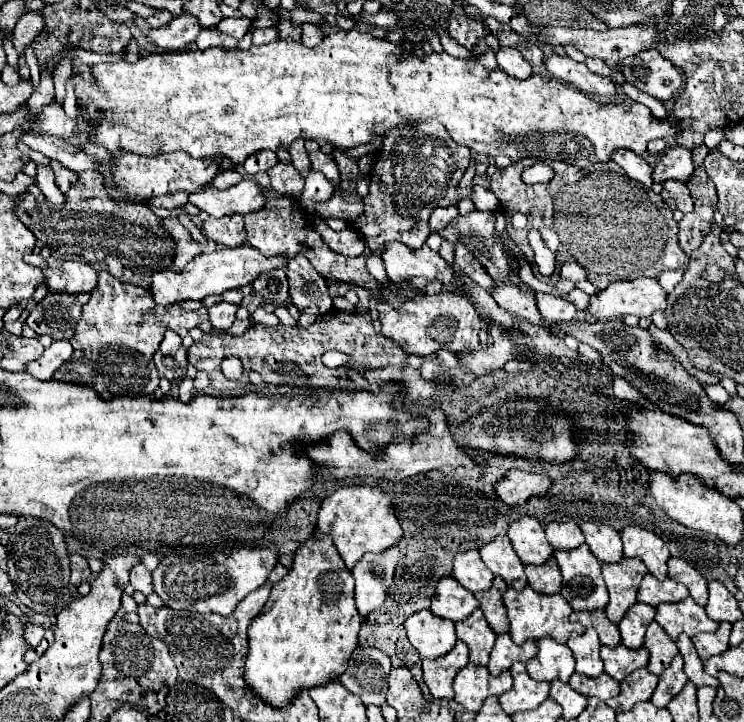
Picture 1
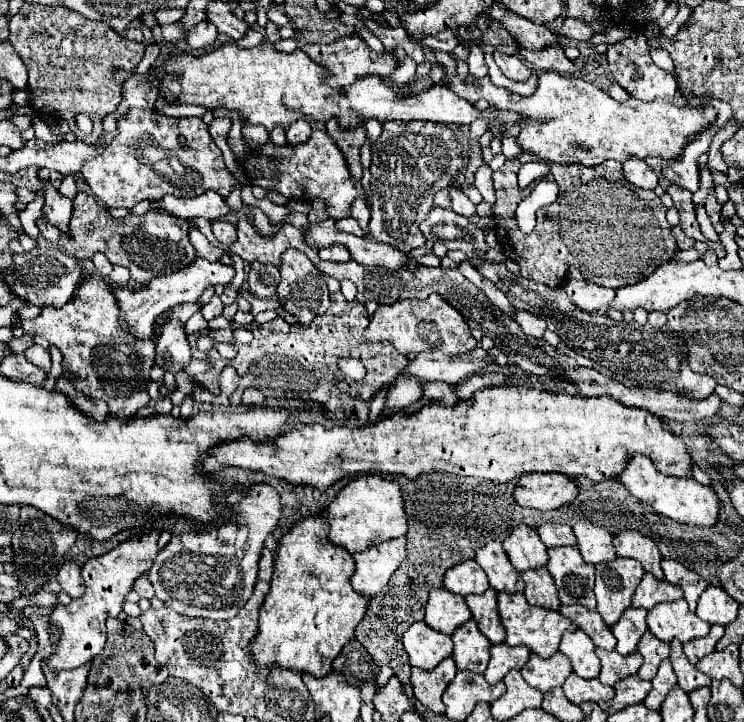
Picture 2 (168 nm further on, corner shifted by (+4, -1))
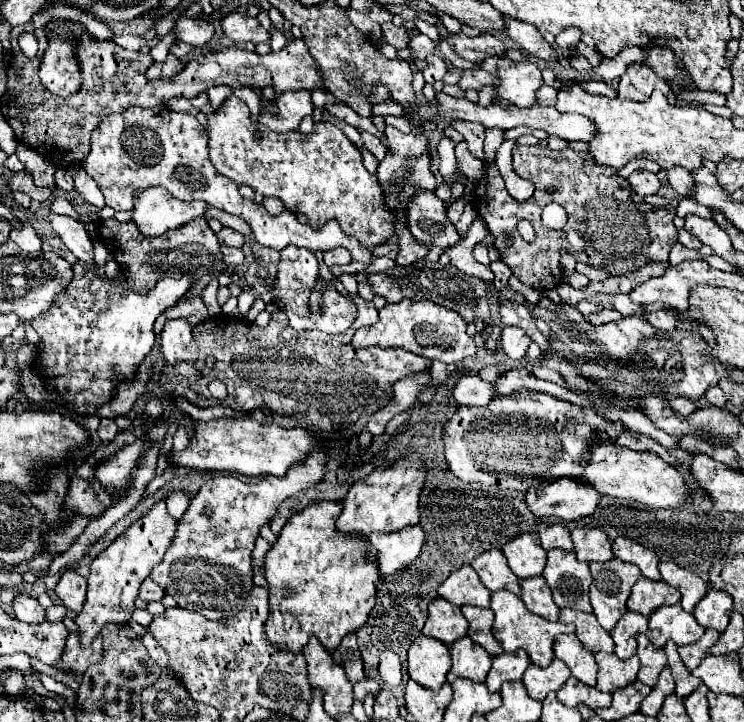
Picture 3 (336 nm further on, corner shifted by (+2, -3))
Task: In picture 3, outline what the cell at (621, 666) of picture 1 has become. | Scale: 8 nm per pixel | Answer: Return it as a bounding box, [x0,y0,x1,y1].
[596,652,640,692]

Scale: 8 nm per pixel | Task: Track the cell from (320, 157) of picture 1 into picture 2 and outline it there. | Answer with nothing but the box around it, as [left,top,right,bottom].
[242,130,366,220]

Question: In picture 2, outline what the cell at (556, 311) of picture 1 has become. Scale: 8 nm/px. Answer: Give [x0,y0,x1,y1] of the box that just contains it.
[514,310,546,338]

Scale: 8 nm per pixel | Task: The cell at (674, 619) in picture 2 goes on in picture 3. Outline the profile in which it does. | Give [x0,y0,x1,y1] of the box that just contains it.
[646,604,704,648]

